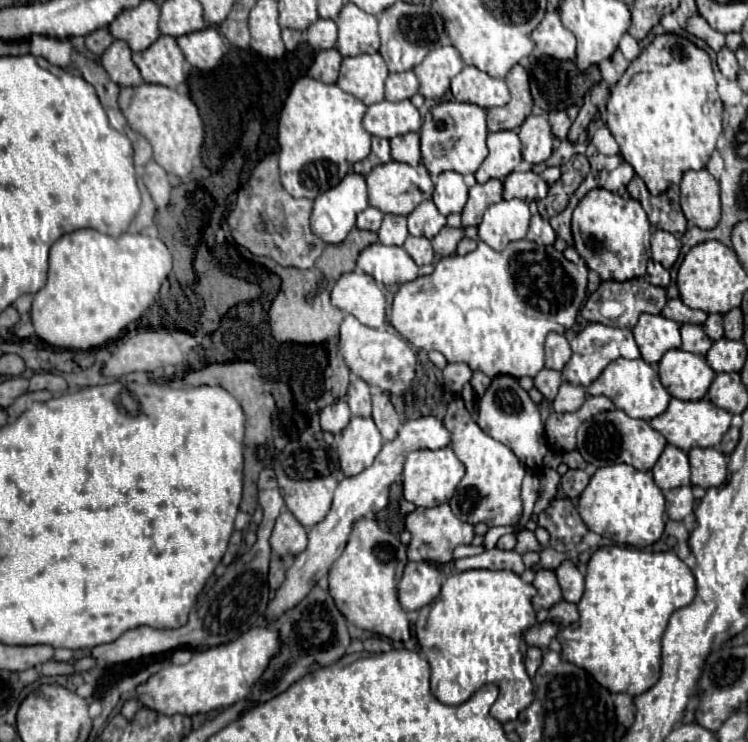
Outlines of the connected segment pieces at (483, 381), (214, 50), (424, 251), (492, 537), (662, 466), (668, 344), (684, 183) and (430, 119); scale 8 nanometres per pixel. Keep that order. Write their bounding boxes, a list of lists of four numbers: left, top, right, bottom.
[[471,372,491,396],[177,26,223,70],[403,236,433,266],[485,523,518,550],[653,446,689,490],[633,314,681,364],[681,168,721,228],[419,100,487,176]]

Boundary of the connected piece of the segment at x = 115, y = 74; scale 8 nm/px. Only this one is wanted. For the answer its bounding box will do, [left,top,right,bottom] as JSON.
[101,40,143,86]

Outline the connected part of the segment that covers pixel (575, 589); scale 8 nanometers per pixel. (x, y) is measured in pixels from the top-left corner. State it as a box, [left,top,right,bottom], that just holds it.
[555,560,585,604]

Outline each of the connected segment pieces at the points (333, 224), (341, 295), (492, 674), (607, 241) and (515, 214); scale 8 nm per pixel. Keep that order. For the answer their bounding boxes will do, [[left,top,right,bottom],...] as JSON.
[[311,172,369,244],[331,274,385,328],[421,570,537,724],[571,188,651,282],[479,200,529,250]]

